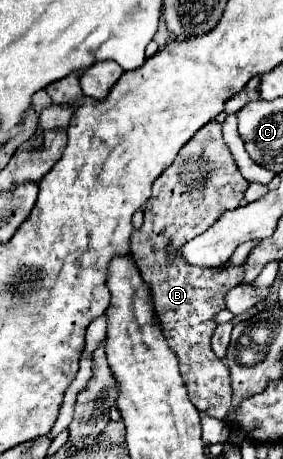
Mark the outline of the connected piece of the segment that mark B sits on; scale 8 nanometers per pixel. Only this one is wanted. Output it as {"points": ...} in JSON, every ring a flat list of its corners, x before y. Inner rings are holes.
{"points":[[211,120,211,122,207,122,207,126,203,126,201,130,195,132,195,136,179,150,175,162,153,182,153,194,147,200,145,210,143,210,145,222,139,230,135,230,131,234,131,254,135,254,135,264,137,264,143,280,151,288,151,296,153,296,153,304,155,304,155,310,157,310,159,320,161,320,163,336,167,338,169,348,177,354,179,370,181,370,181,376,185,380,189,398,199,410,205,410,209,416,213,416,217,420,223,420,225,414,231,408,231,382,229,382,227,366,211,350,211,336,213,336,213,330,217,326,213,322,213,318,219,310,225,308,223,296,233,286,242,282,243,266,230,266,225,269,213,268,213,270,189,266,183,260,169,258,165,254,165,248,167,248,167,244,179,248,189,238,205,232,207,226,211,226,219,218,221,212,233,210,233,208,239,206,239,202,243,200,245,188,247,188,247,180,241,176,235,160,231,158,227,144,221,138,221,124,217,120]]}

